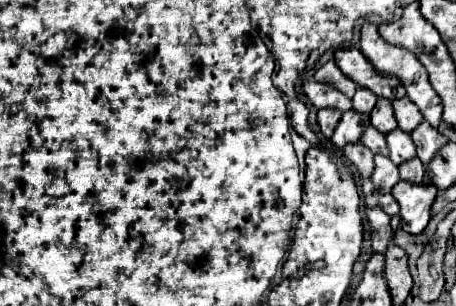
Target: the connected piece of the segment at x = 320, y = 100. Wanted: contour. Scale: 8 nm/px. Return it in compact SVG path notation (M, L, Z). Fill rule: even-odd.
M309 78L309 80L303 82L303 92L305 92L305 96L309 98L309 102L317 110L321 110L321 108L337 108L341 112L347 112L351 108L351 100L349 98L341 96L341 92L333 90L333 86L315 82L313 78Z

